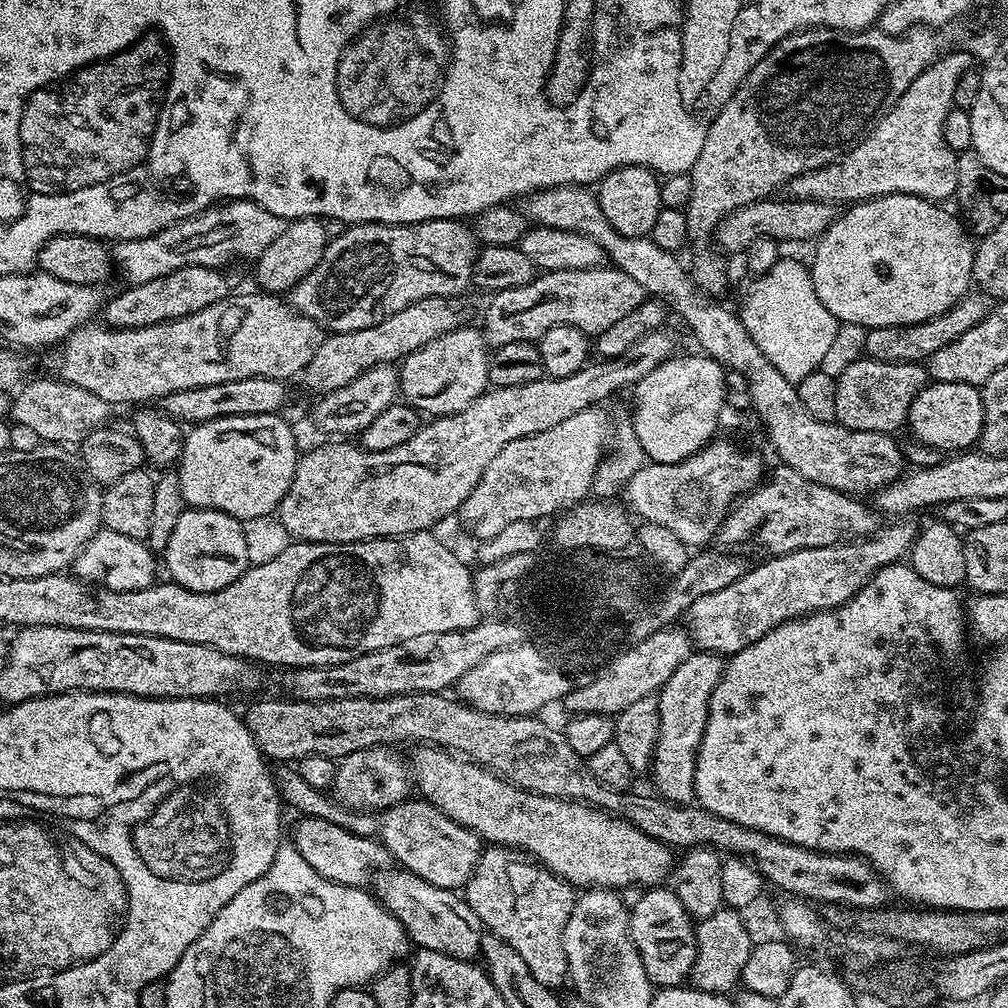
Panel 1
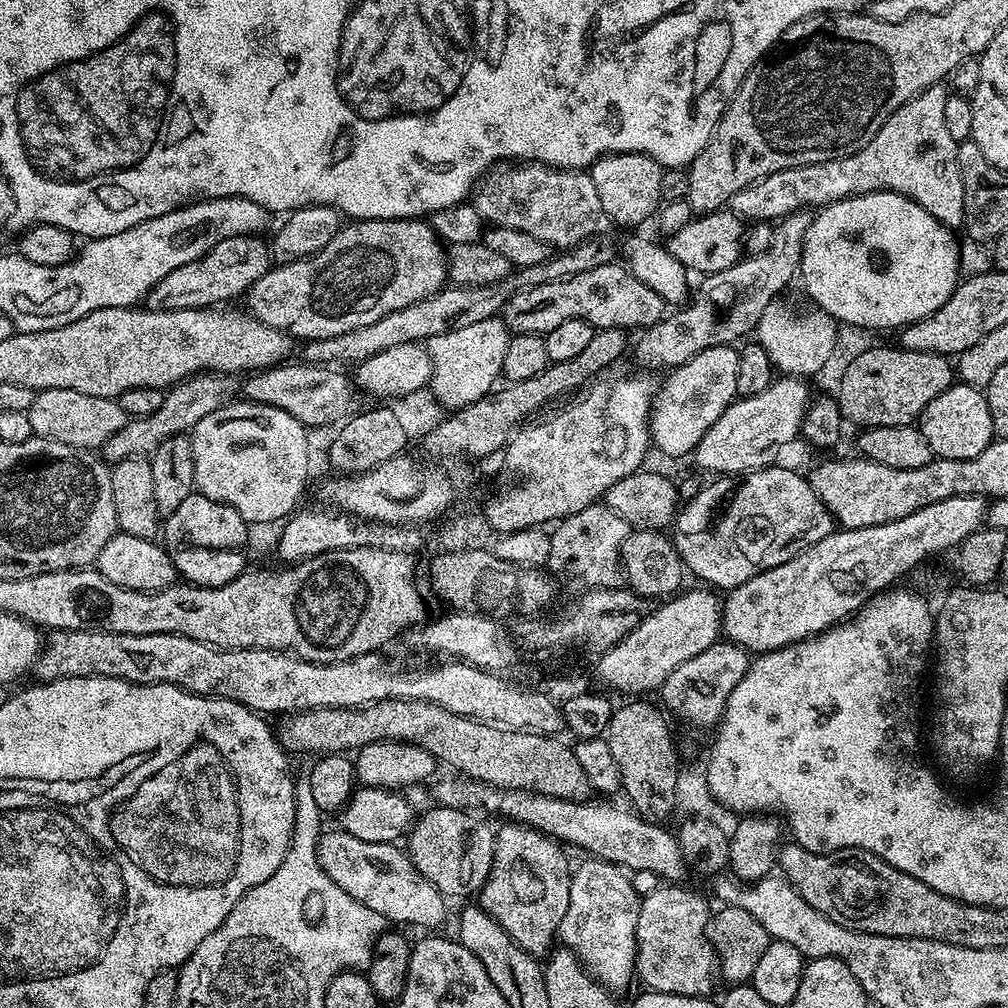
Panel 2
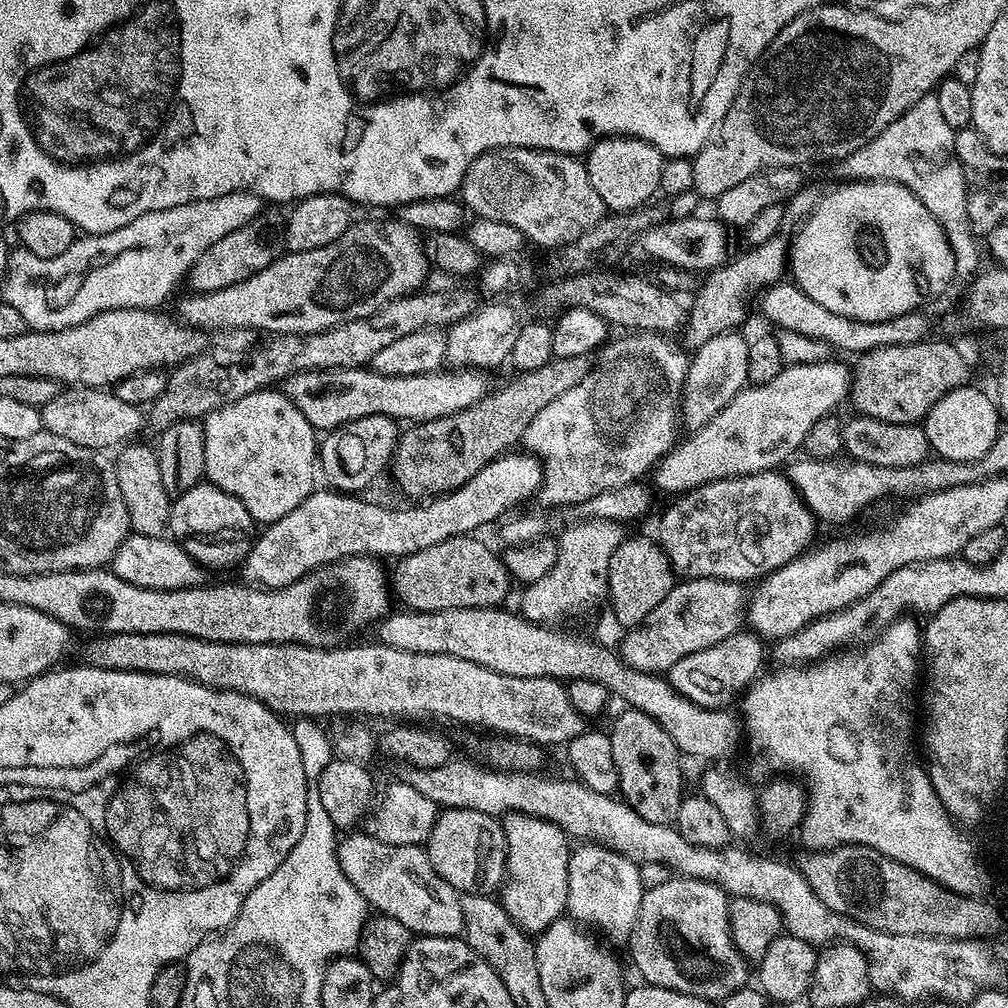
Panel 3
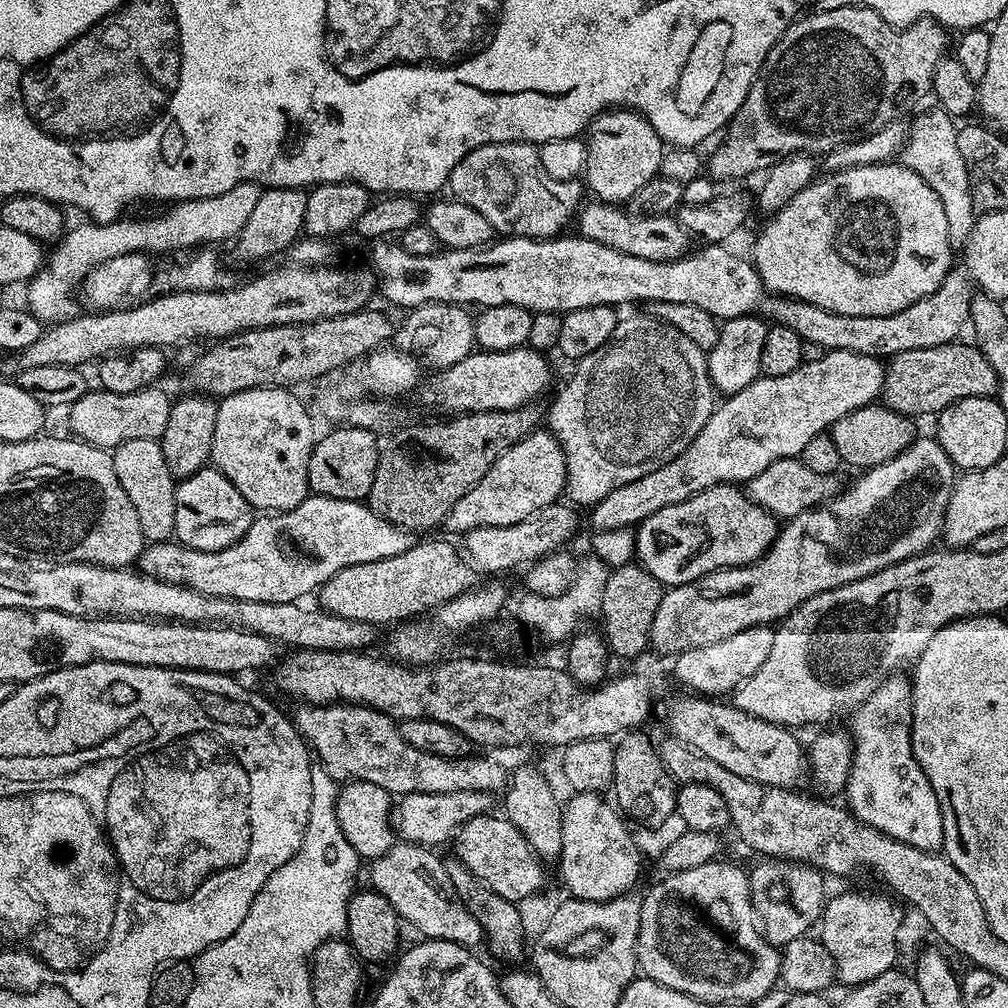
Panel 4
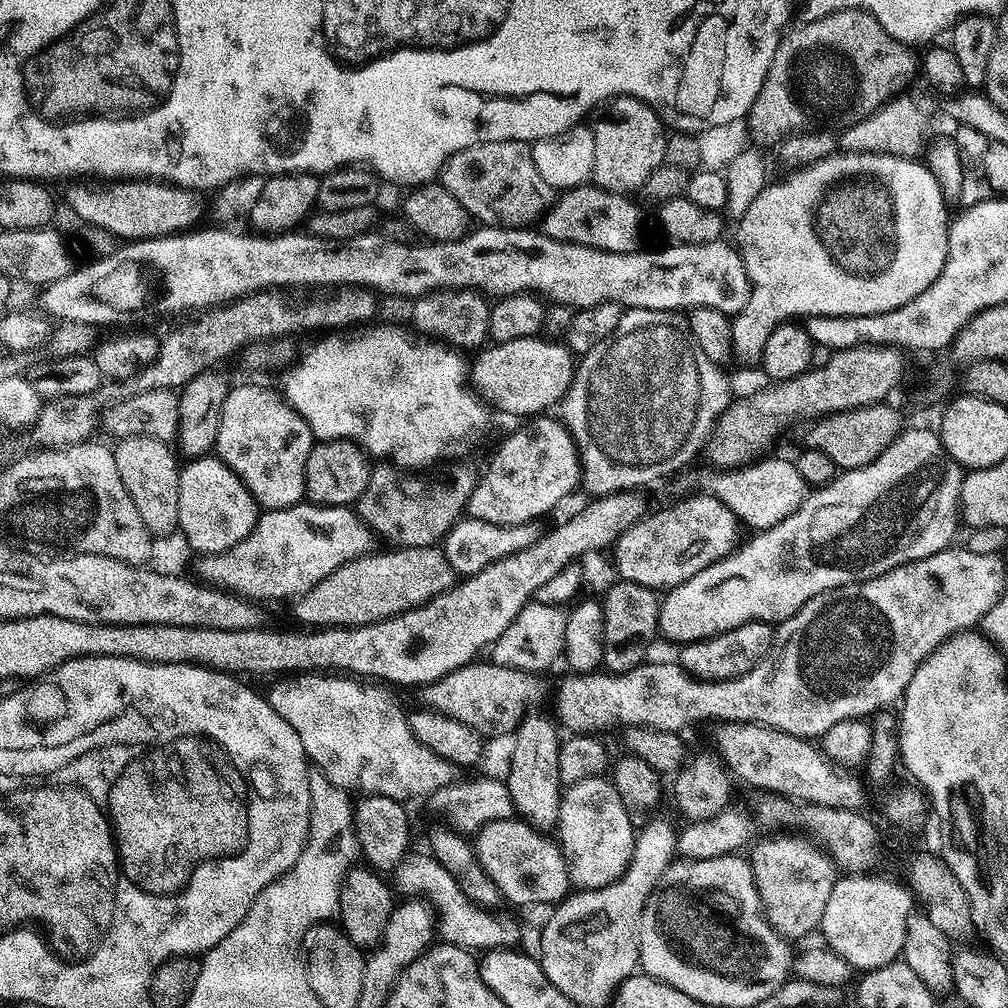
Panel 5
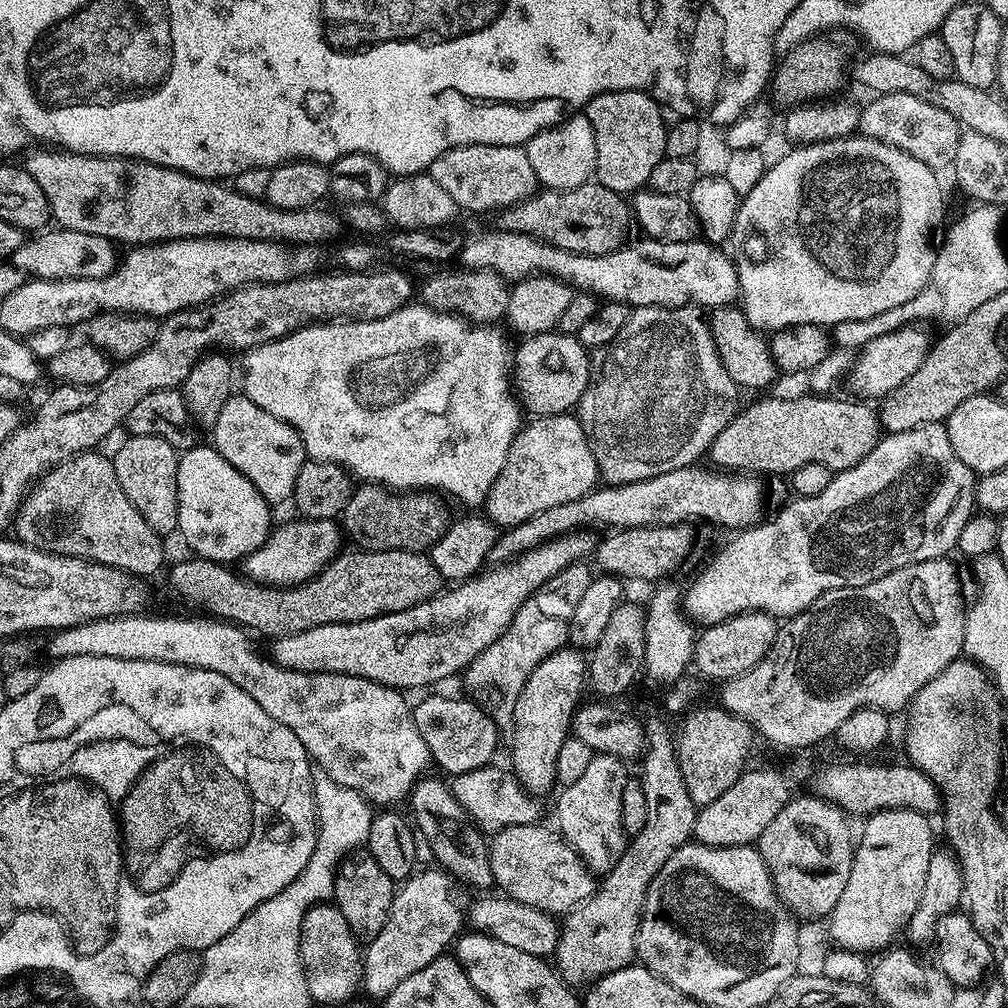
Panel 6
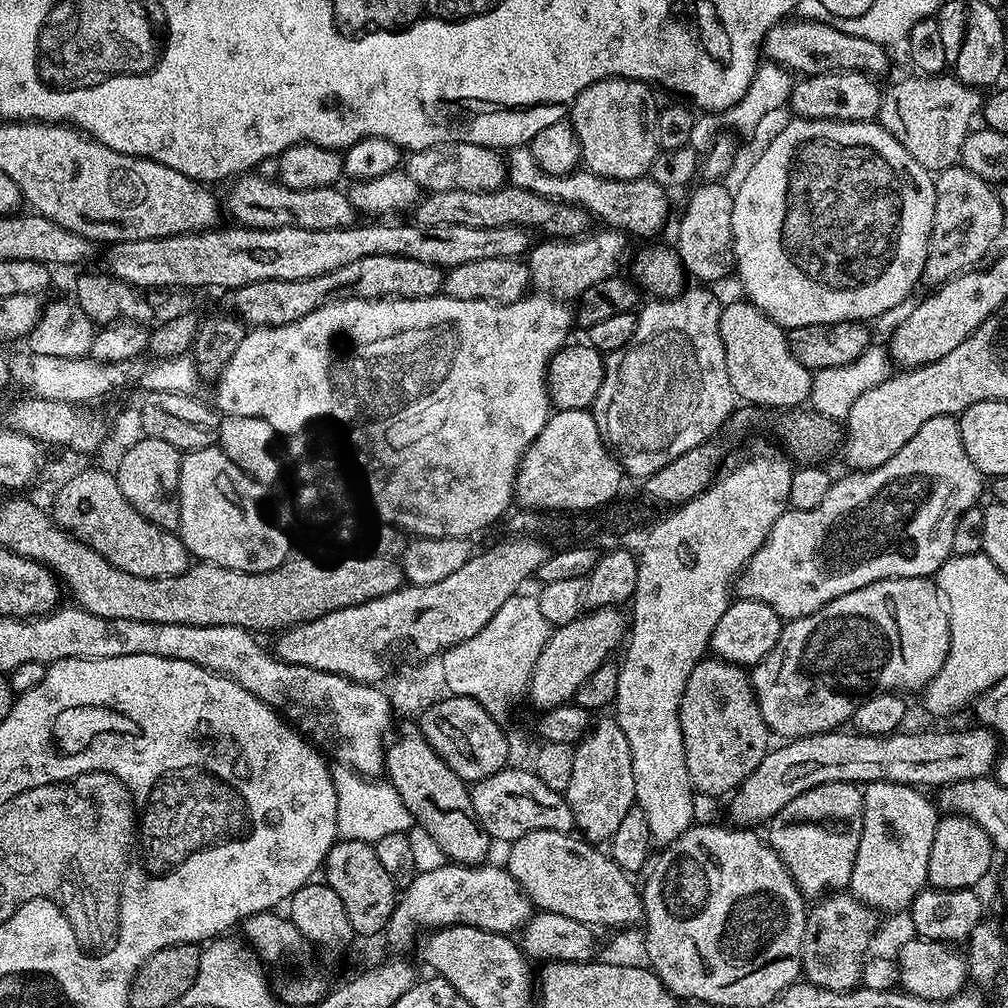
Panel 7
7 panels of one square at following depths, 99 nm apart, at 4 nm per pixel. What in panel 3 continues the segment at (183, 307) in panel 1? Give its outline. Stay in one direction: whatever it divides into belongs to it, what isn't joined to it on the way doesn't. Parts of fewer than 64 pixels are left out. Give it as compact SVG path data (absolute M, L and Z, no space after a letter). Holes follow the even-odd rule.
M268 206L259 212L253 220L246 222L246 226L234 230L234 234L226 234L226 238L214 242L214 246L210 246L210 250L206 250L206 254L202 254L202 258L198 258L198 262L194 262L192 271L186 277L187 283L192 283L191 291L198 293L226 290L226 286L234 286L237 282L246 282L246 278L258 274L258 270L266 270L266 266L270 266L270 262L274 262L286 251L285 223L285 213L275 207Z

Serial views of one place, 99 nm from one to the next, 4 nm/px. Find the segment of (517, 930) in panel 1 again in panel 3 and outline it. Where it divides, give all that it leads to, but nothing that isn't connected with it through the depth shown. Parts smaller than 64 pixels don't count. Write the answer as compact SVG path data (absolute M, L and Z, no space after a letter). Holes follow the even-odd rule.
M506 812L499 817L506 834L508 870L502 885L506 914L529 934L545 932L565 915L568 907L568 867L572 857L570 838L554 822L521 812Z

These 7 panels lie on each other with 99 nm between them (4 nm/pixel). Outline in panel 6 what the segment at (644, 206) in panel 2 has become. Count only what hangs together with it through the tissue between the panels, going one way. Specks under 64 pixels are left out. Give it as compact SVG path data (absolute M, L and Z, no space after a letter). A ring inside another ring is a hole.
M603 92L588 103L586 115L593 124L594 145L597 146L594 176L602 186L621 194L635 194L647 185L650 173L654 166L658 166L666 150L668 129L663 114L661 105L644 92Z

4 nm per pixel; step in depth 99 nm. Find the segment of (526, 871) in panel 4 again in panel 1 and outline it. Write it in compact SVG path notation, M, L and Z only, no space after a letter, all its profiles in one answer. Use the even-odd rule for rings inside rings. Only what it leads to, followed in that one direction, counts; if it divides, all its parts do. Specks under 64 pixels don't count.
M409 798L383 809L378 820L378 839L401 869L418 874L418 878L426 878L430 886L453 890L463 889L468 883L482 851L480 835L454 822L454 818L446 818L442 810L423 798Z

